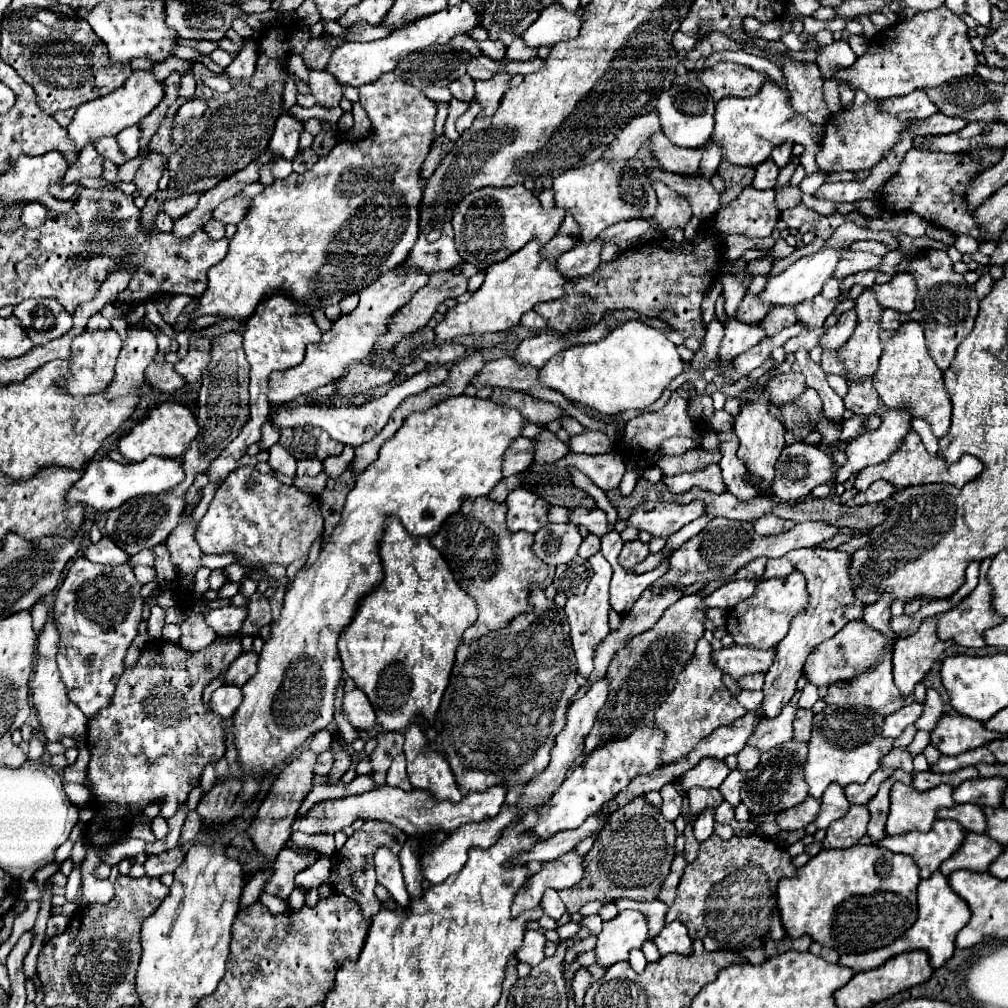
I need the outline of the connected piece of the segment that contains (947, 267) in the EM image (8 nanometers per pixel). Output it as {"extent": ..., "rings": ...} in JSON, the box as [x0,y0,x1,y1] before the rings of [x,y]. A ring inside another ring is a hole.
{"extent":[882,248,978,371],"rings":[[[931,248],[920,251],[924,251],[924,253],[914,257],[908,267],[908,271],[914,273],[914,277],[918,281],[916,309],[908,315],[902,315],[896,311],[886,311],[882,315],[882,329],[896,329],[896,325],[900,325],[904,321],[912,321],[912,319],[922,323],[924,333],[926,333],[928,351],[930,351],[934,363],[938,365],[938,369],[946,371],[950,361],[954,359],[956,347],[974,327],[974,321],[978,315],[978,297],[976,297],[974,287],[966,283],[964,275],[960,275],[952,269],[952,261],[946,252]]]}

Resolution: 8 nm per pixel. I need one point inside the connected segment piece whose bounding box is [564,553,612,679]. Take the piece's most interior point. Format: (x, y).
(587, 614)

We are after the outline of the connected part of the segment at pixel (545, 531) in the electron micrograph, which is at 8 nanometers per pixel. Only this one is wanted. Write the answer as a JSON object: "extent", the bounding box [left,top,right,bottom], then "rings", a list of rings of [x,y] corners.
{"extent":[534,523,582,565],"rings":[[[548,523],[534,535],[534,553],[548,565],[560,565],[574,559],[582,535],[572,523]]]}

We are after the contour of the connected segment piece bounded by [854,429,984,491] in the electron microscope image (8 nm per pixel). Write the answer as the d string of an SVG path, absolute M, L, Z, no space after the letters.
M912 429L912 431L908 433L908 437L904 439L904 443L900 445L900 449L898 449L888 461L880 463L880 465L870 465L868 469L862 469L862 471L858 473L858 477L856 477L854 487L856 487L858 491L864 491L864 489L868 489L870 483L874 483L874 481L878 481L878 479L890 481L896 489L904 489L904 487L908 487L908 485L926 485L926 483L948 483L948 485L954 485L954 487L962 487L962 485L966 485L968 481L976 479L976 477L980 475L982 467L984 467L982 461L976 459L976 457L972 457L972 455L964 455L964 457L960 457L960 461L956 461L956 463L948 463L948 461L944 461L944 459L938 457L938 455L930 455L930 453L926 451L926 447L924 447L920 435Z

